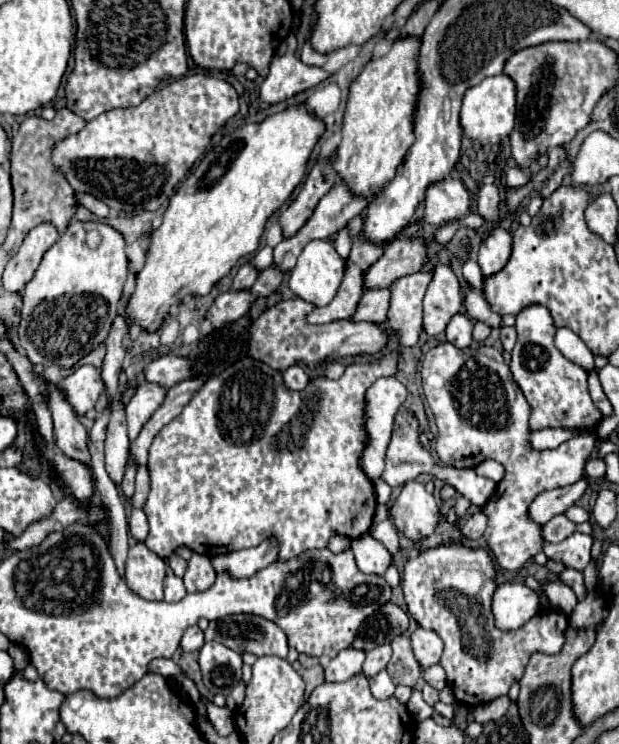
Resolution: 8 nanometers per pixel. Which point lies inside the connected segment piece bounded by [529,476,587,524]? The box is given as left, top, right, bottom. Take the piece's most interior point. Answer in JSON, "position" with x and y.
{"position":[545,506]}

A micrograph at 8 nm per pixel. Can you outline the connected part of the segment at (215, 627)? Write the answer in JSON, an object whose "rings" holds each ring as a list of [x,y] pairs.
{"rings":[[[233,614],[209,622],[205,640],[221,642],[239,654],[253,652],[255,656],[273,654],[285,658],[289,650],[283,630],[275,622],[253,614]]]}

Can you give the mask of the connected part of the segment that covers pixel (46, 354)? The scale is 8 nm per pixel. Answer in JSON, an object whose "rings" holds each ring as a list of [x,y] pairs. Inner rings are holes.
{"rings":[[[73,220],[59,240],[45,252],[33,280],[23,290],[23,310],[19,324],[19,346],[33,364],[71,368],[95,346],[99,346],[117,316],[123,284],[129,276],[125,238],[119,230],[103,222]],[[95,230],[99,244],[91,248],[87,234]]]}

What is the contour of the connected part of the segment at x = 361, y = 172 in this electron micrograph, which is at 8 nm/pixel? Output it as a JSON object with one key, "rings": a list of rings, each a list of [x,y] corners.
{"rings":[[[405,36],[393,42],[391,50],[377,60],[367,62],[363,72],[355,78],[349,90],[349,100],[343,118],[343,140],[337,152],[337,172],[359,196],[373,198],[393,176],[397,166],[403,162],[403,156],[415,142],[415,98],[419,98],[419,36]]]}

